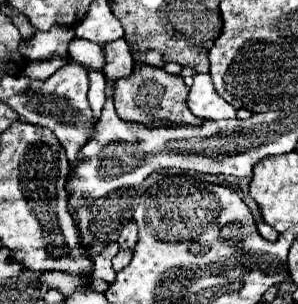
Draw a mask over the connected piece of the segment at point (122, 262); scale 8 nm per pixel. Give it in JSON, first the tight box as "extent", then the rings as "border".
{"extent":[112,249,132,271],"border":[[[120,249],[118,255],[112,259],[112,267],[114,267],[114,271],[124,269],[124,267],[130,263],[130,259],[132,259],[132,249]]]}

